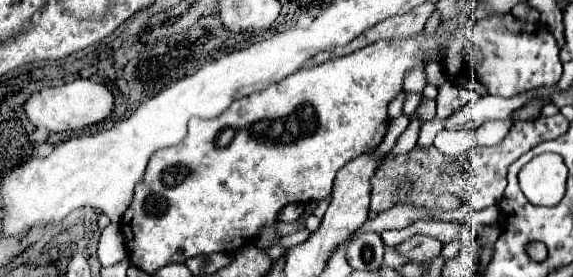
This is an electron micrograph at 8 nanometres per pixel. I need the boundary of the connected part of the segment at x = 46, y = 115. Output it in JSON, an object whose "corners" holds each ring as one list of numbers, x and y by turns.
{"corners":[[76,79,60,87,46,87,32,93,22,109,34,127,44,127,48,131,70,131,106,119,114,109,114,97,102,83,94,83,92,79]]}

